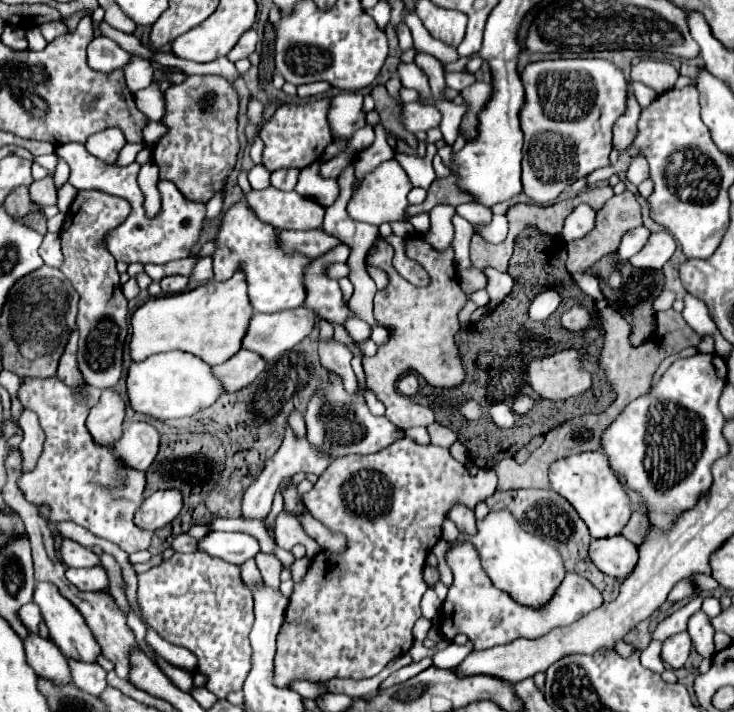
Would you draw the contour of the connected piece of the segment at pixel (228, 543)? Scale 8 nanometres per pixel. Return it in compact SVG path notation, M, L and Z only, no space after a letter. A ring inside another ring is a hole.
M208 532L204 538L198 540L196 550L240 566L248 558L256 556L256 552L260 548L258 548L258 540L252 538L250 534L242 534L242 532Z

